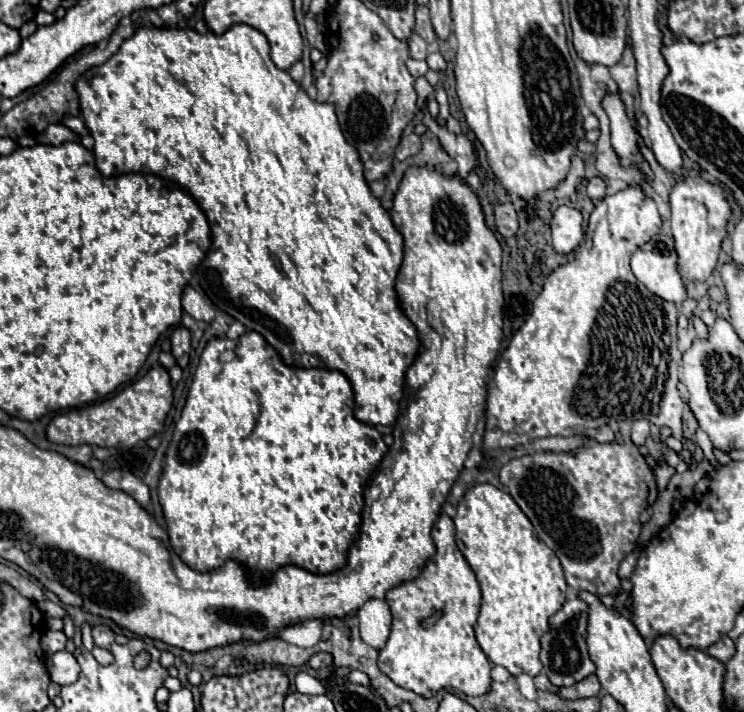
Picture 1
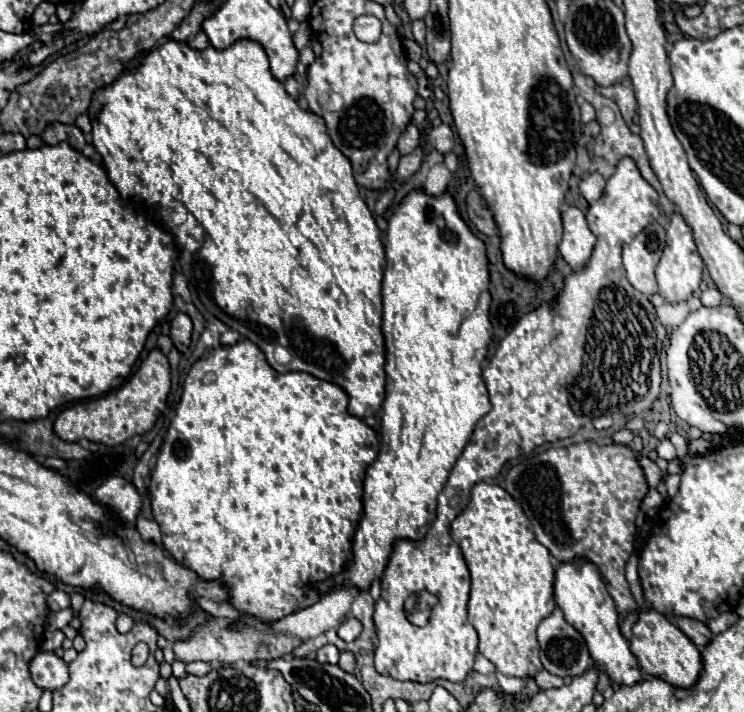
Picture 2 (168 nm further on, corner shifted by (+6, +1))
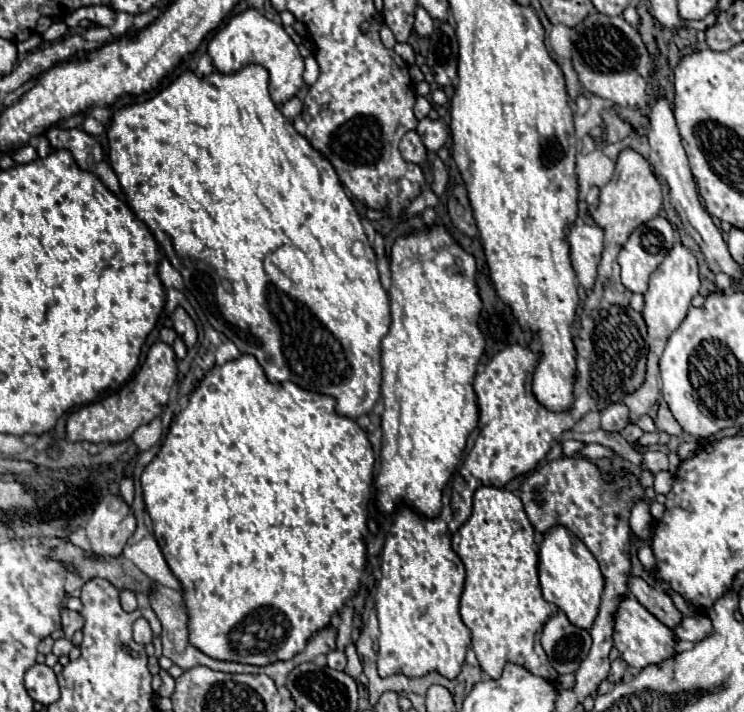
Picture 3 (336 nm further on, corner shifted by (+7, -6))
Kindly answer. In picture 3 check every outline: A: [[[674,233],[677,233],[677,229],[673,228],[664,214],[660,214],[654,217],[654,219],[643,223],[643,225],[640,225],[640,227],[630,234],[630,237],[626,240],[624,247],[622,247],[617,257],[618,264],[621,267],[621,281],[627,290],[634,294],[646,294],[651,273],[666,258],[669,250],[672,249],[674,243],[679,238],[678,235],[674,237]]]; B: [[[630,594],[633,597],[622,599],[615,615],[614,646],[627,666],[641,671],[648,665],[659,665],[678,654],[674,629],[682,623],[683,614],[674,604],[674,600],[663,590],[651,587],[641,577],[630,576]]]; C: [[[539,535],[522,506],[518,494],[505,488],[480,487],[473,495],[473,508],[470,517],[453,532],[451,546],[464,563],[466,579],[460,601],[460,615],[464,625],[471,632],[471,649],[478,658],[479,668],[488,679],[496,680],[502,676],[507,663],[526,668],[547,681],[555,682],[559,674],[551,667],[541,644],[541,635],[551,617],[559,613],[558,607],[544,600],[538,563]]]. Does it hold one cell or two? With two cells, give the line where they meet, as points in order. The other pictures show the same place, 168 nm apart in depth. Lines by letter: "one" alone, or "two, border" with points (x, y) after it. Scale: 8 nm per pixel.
A: one
B: two, border (633, 595), (656, 618), (673, 630)
C: one

